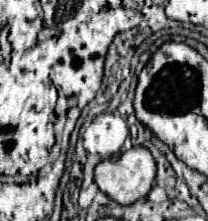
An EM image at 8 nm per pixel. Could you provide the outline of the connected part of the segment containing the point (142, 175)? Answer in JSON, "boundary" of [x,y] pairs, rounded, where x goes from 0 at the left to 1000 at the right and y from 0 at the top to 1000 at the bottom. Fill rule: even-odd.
{"boundary":[[[639,661],[563,715],[457,751],[457,833],[572,923],[639,923],[697,896],[745,814],[745,715],[697,661]]]}

